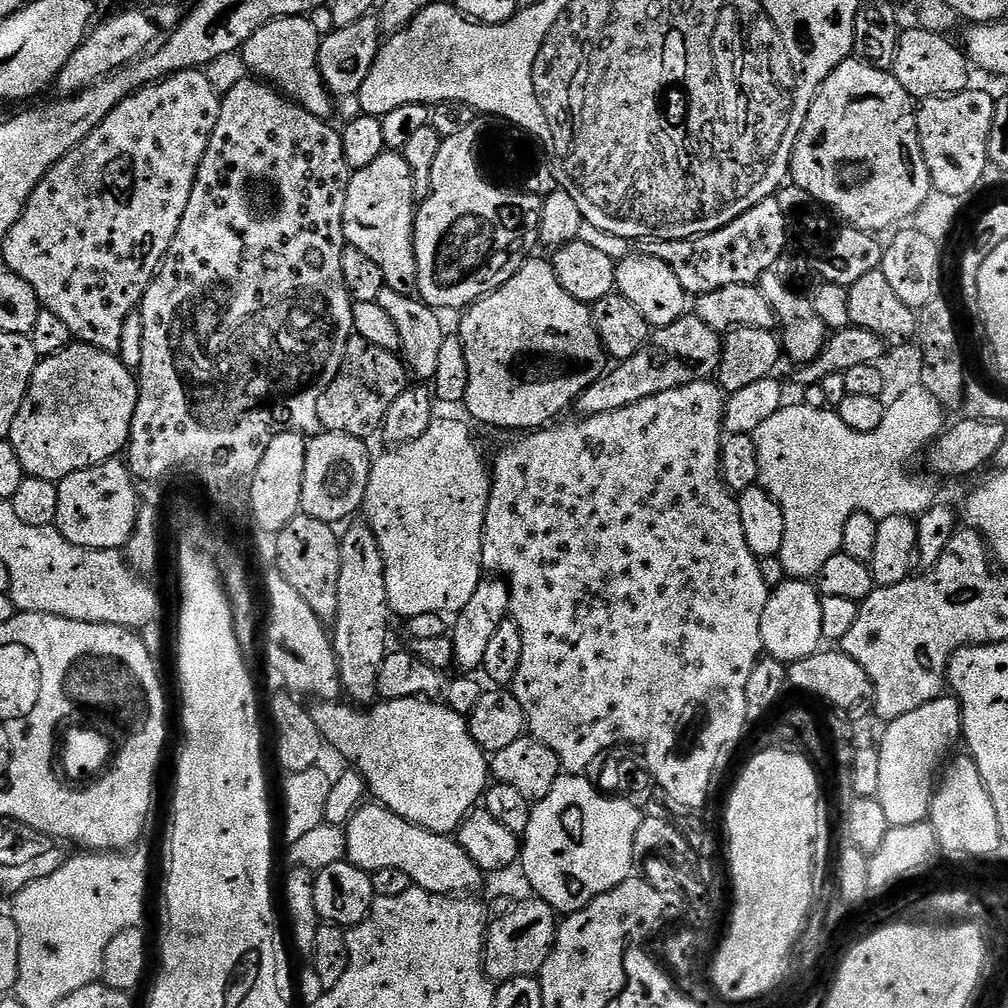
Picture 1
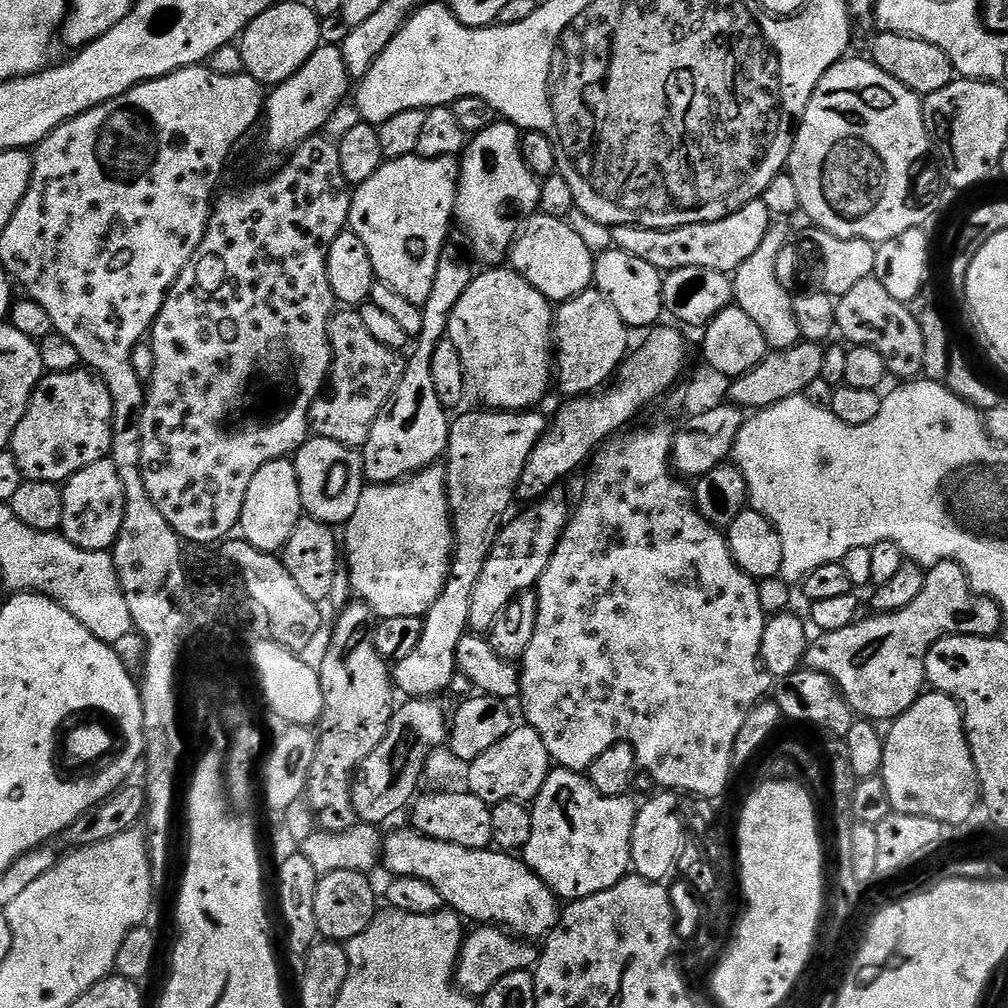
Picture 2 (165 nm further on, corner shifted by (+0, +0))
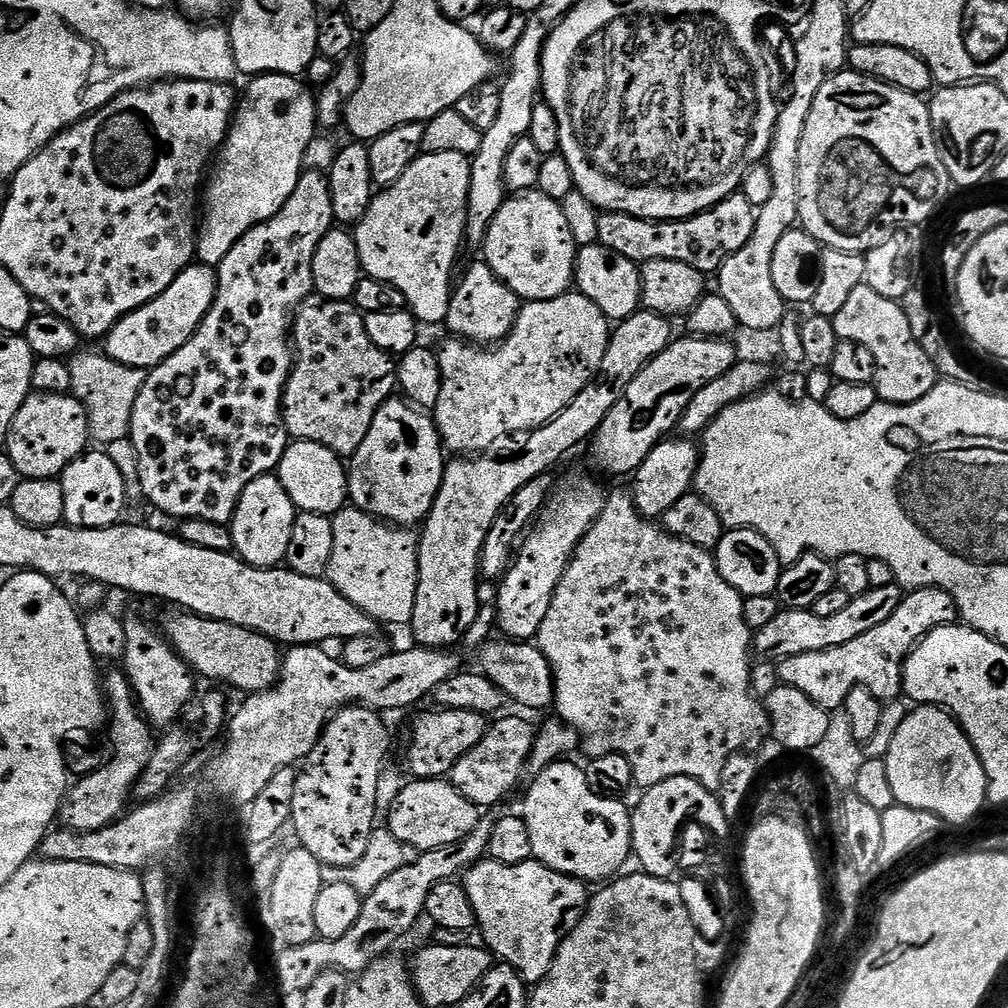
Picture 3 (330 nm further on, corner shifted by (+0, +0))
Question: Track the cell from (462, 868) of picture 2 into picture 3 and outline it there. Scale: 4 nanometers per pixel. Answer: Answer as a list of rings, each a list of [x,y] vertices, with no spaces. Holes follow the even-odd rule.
[[[485,858],[463,873],[462,883],[470,898],[470,906],[474,906],[478,933],[480,932],[481,936],[479,939],[497,961],[515,968],[528,986],[535,986],[542,978],[546,978],[556,957],[558,946],[570,934],[570,930],[578,926],[590,899],[589,885],[585,881],[548,868],[535,858],[517,864],[503,864]]]

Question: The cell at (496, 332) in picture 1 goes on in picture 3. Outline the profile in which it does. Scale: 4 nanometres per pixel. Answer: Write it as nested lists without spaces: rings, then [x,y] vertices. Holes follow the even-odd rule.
[[[486,263],[472,264],[464,277],[459,277],[452,293],[450,310],[446,328],[456,338],[463,338],[475,342],[480,346],[492,346],[510,334],[522,307],[520,297],[510,290],[494,274],[494,270]]]

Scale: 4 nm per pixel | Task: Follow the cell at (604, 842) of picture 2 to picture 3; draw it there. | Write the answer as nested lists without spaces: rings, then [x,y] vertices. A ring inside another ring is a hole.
[[[572,762],[551,764],[529,783],[522,815],[530,826],[533,857],[548,868],[585,882],[611,881],[633,855],[632,812],[620,800],[594,794],[583,767],[568,763]]]

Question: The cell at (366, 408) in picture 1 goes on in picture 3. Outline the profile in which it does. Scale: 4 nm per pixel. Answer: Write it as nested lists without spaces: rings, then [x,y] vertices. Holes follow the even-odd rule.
[[[319,294],[309,296],[308,301],[300,307],[300,311],[296,314],[296,322],[292,326],[290,340],[294,345],[294,363],[288,384],[284,387],[284,425],[289,437],[292,440],[318,442],[322,446],[334,450],[336,455],[341,458],[351,458],[358,450],[358,446],[362,446],[362,442],[366,438],[366,430],[370,430],[370,422],[374,422],[374,414],[378,414],[380,407],[397,391],[397,361],[389,356],[387,352],[378,350],[378,346],[374,346],[374,342],[370,342],[370,334],[366,334],[366,326],[364,325],[364,313],[356,307],[355,303],[346,300],[326,300]]]

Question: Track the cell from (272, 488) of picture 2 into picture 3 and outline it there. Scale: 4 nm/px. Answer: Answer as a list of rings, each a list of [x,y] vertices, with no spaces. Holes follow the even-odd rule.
[[[269,474],[254,478],[238,502],[236,512],[232,515],[230,531],[232,548],[245,564],[255,568],[274,568],[283,565],[288,559],[290,534],[296,521],[298,509],[286,494],[279,475]]]

